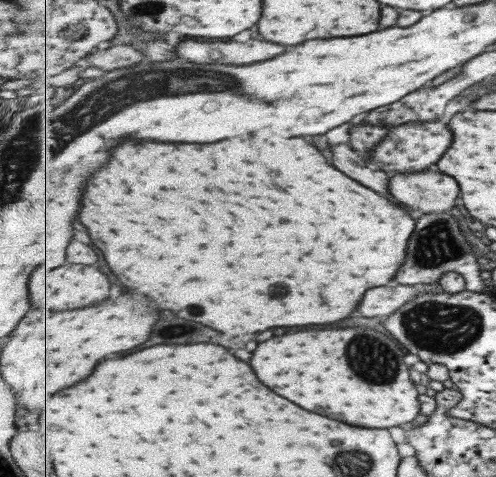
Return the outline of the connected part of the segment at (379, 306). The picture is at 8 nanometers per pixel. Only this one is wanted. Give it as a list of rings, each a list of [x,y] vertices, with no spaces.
[[[399,284],[399,286],[371,288],[371,292],[367,292],[367,300],[363,300],[363,308],[359,308],[359,312],[367,318],[391,316],[400,310],[401,306],[405,306],[409,300],[415,300],[423,293],[424,291],[416,285]]]

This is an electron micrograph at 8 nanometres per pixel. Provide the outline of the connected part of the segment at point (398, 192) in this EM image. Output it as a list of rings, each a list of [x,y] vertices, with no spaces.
[[[431,170],[395,174],[390,180],[389,192],[397,205],[407,211],[419,209],[423,214],[449,211],[461,196],[453,176]]]

